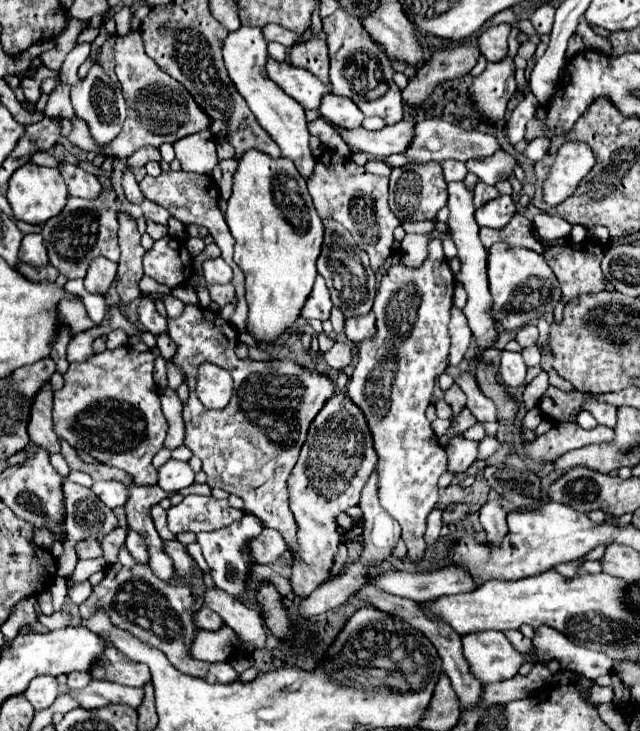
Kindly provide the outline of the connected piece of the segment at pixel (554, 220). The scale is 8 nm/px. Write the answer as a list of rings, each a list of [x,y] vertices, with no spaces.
[[[539,213],[539,215],[535,215],[533,223],[535,223],[537,233],[541,235],[541,239],[549,239],[549,241],[567,237],[569,231],[571,231],[571,225],[569,225],[569,223],[565,223],[565,221],[559,219],[559,217],[553,217],[553,215],[549,215],[549,213]]]

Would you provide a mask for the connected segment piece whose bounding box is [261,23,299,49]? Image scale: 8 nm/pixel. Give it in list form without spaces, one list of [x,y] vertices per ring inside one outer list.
[[[273,23],[261,27],[261,31],[265,33],[265,39],[267,39],[267,41],[277,41],[277,43],[285,45],[287,49],[289,49],[297,39],[299,39],[297,33],[285,29],[285,27],[281,27],[281,25],[273,25]]]

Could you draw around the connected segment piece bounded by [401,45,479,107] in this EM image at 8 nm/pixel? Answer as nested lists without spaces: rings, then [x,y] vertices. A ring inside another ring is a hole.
[[[471,45],[447,47],[433,53],[431,59],[417,71],[417,75],[409,79],[407,87],[402,90],[405,105],[421,107],[439,83],[467,75],[475,67],[477,57],[479,49]]]

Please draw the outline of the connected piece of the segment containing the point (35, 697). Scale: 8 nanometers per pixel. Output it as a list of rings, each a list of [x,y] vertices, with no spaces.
[[[49,675],[33,679],[25,691],[25,697],[33,705],[35,711],[51,707],[57,697],[57,679],[49,677]]]

